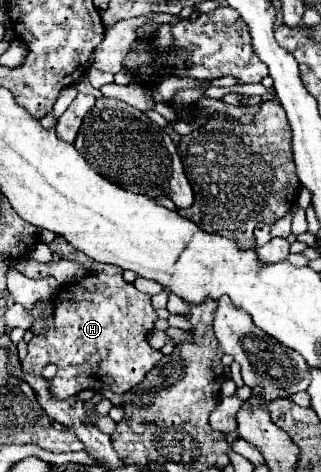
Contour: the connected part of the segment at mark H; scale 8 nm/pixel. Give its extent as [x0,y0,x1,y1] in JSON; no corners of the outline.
[21,236,163,406]

